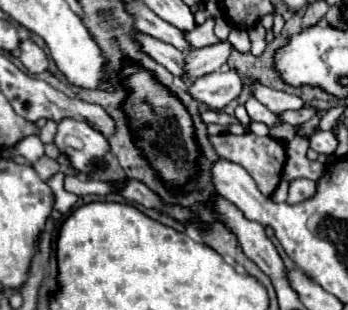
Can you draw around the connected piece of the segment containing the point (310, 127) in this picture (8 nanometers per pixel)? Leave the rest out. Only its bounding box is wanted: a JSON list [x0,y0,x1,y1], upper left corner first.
[295,110,325,138]

